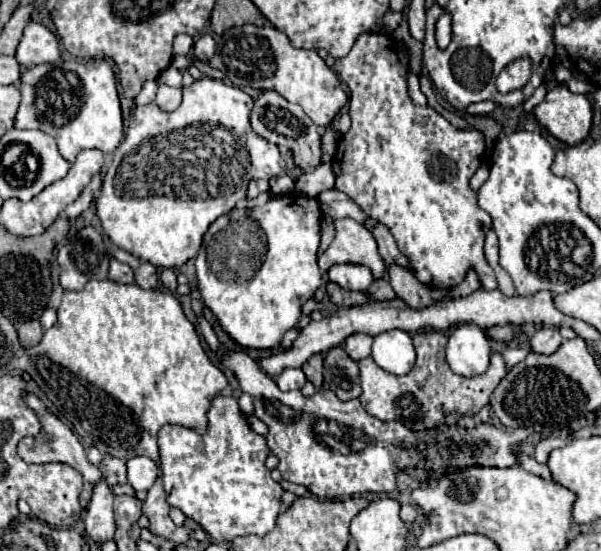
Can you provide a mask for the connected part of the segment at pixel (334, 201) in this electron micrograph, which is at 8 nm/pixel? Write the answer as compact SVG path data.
M338 189L324 191L322 195L318 195L318 201L322 203L322 211L324 211L326 215L330 215L332 219L352 217L352 219L356 219L358 223L364 223L364 219L366 219L366 213L364 213L348 195L344 195L344 193L338 191Z

